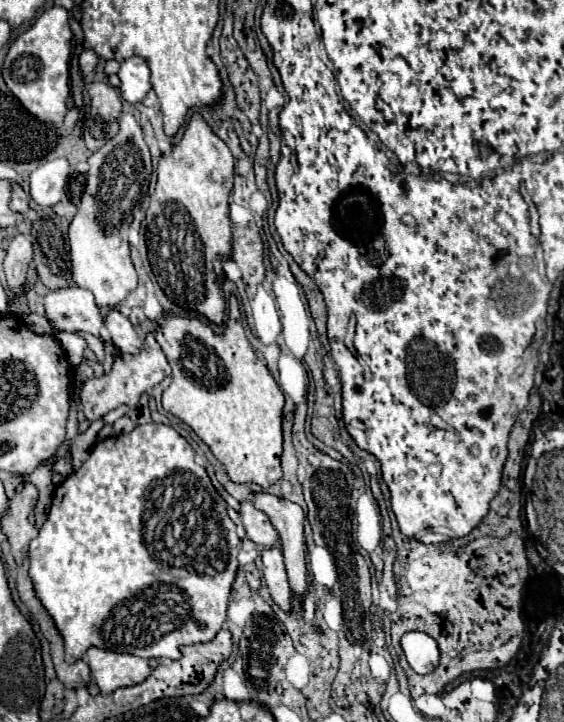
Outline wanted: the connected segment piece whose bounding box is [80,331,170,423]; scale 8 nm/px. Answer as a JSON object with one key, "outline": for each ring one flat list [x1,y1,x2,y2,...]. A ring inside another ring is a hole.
{"outline":[[150,331,144,339,144,347,140,349,140,353,136,355,118,355,114,359,114,365,110,369,108,375,102,375,102,377,94,377,94,379,88,379,84,385,82,385,82,391,80,391,80,401,82,401,82,411,86,413,86,419,90,423,102,419,102,415,106,415,108,411,120,407,120,405,128,405,128,407,134,407,140,399,140,395,150,387,158,385,164,377,170,375,170,365,154,337,154,333]]}

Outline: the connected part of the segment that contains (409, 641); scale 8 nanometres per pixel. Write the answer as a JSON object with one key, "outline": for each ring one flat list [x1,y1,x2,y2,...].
{"outline":[[410,631,402,637,402,649,408,659,408,665,420,673,426,675,436,669,440,663,440,649,434,637,422,631]]}

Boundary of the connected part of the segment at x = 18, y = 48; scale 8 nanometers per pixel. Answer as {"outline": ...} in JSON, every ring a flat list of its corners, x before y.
{"outline":[[64,7,46,9,8,49,2,75,8,89,18,101,40,121,62,125,70,97,70,55,72,55,72,31,68,25,68,11]]}

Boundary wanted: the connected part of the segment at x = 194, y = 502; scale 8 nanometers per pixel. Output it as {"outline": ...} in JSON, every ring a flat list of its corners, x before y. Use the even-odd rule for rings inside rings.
{"outline":[[148,423,148,425,136,425,132,433,126,435,116,435,108,437,102,441,96,441,96,445,90,451,90,457,82,463,78,471,74,471,70,477,66,477,54,491,52,497,52,507,48,511,46,523,42,525,40,533,36,539,30,541,30,577,36,589,36,597,52,617,58,633,64,639,64,651,68,661,78,661,84,657,84,653,90,647,100,647,106,651,114,653,132,653,144,659,180,659,180,647,190,645,190,643,206,643,216,637,216,633,222,629,226,621,226,609,228,609,228,599,232,591,232,583,236,579,238,571,238,547,240,539,236,535,236,525,226,513,226,501,220,497,220,493,214,489,210,477,206,475,206,469,200,467,194,461,194,449,190,443,172,427,168,425,158,425,158,423],[148,585,174,585,182,593,148,593,146,595,146,605,134,605,134,607,116,607,120,601,126,601,132,597,132,593,140,593,140,589,150,589]]}

